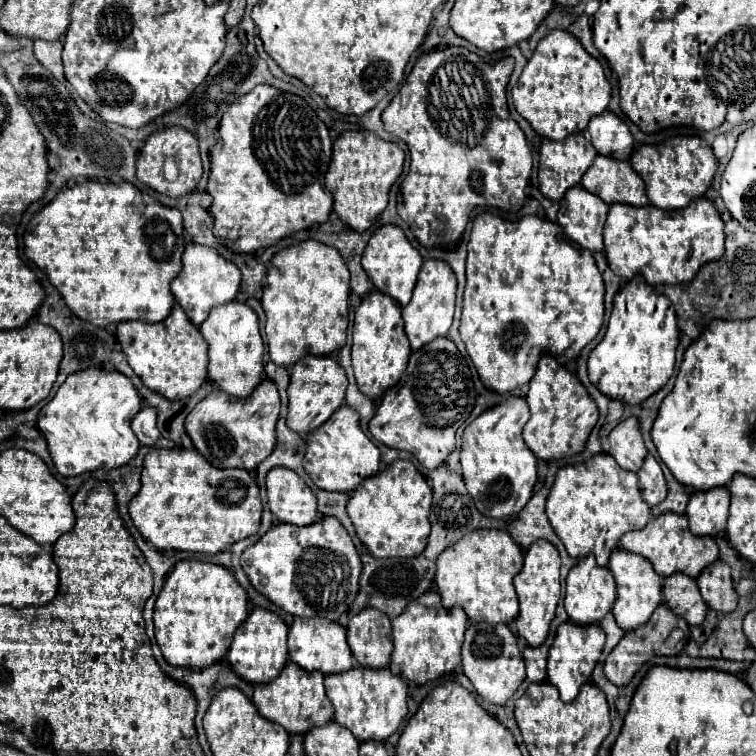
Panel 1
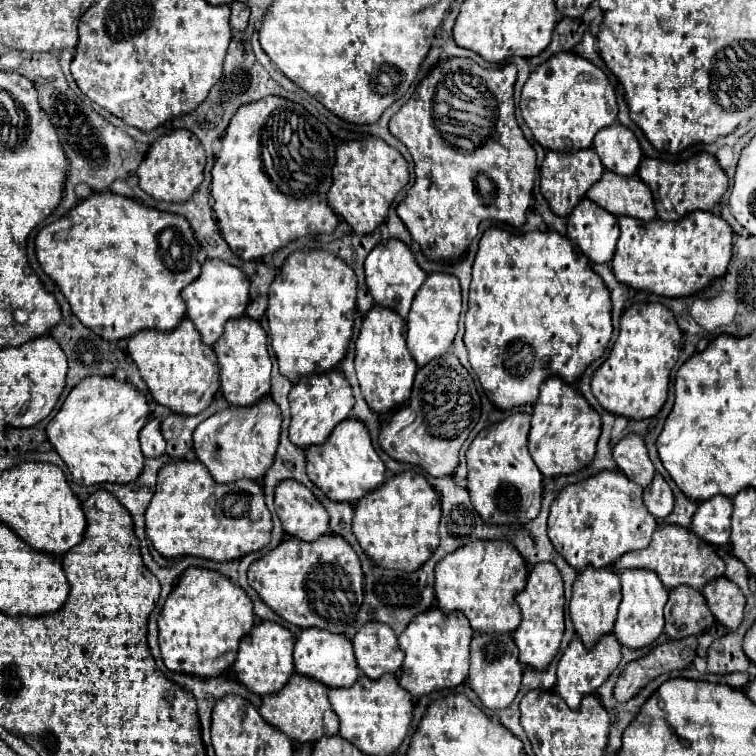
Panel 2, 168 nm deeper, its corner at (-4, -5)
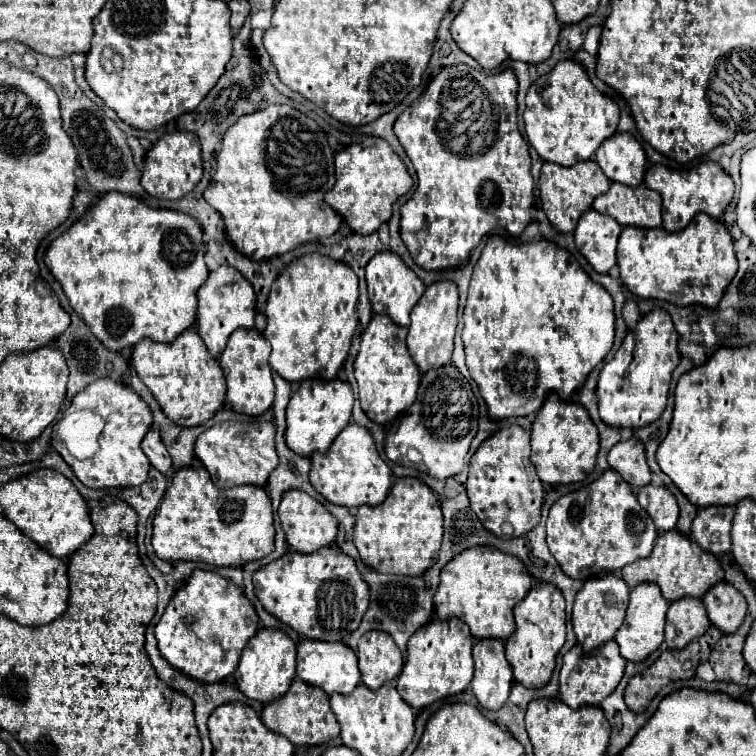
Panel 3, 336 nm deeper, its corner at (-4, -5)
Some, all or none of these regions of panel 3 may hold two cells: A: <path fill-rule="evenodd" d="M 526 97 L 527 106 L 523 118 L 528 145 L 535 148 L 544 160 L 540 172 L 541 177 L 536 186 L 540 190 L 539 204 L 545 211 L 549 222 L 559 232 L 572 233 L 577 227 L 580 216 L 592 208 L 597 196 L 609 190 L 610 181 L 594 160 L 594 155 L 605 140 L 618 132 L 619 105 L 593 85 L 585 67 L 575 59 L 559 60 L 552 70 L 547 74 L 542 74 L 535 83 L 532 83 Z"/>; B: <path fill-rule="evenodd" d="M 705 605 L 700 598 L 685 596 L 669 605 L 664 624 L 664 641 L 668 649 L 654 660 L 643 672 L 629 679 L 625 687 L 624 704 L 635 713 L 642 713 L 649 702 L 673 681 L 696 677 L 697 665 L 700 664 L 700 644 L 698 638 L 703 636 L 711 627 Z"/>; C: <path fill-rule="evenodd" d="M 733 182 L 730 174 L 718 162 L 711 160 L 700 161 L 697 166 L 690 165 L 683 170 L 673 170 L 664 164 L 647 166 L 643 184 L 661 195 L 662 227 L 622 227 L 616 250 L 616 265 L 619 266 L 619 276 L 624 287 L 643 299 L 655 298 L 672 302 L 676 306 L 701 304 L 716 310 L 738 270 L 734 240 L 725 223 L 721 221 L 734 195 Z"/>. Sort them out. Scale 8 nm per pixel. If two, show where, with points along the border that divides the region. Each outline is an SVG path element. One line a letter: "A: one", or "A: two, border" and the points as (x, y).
A: two, border (593, 159), (582, 159), (572, 165), (560, 165), (552, 161), (544, 162)
B: two, border (697, 639), (692, 639), (680, 648), (668, 649)
C: two, border (720, 220), (700, 212), (680, 230), (667, 231), (662, 228)

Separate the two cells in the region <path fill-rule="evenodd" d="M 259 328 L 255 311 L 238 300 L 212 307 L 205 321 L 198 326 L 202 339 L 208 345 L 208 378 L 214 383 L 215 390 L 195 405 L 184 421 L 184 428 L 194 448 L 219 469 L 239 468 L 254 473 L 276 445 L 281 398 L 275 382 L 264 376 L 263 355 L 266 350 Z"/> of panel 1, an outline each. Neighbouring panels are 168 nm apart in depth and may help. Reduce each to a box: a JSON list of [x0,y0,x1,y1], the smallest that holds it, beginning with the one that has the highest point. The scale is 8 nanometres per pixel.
[[198,301,266,399],[184,377,280,473]]

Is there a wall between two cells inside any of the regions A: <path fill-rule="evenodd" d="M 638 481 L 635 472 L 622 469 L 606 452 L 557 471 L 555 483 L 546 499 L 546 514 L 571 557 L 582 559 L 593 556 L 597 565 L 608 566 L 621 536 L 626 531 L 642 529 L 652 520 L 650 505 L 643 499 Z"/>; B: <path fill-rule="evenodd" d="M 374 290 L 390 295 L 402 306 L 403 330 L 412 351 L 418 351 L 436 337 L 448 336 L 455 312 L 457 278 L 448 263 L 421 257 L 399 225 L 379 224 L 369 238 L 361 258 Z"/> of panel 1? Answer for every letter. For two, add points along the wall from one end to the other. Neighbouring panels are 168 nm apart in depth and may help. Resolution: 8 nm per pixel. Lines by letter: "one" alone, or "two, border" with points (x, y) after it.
A: one
B: two, border (424, 260), (420, 266), (410, 298), (402, 307)

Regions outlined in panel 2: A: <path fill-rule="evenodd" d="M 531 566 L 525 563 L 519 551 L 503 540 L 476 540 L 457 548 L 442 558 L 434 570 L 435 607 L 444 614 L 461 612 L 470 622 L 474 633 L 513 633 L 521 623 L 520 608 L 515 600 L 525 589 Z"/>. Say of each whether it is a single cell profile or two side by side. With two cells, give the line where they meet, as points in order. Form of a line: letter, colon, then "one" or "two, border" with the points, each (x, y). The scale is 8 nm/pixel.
A: one

